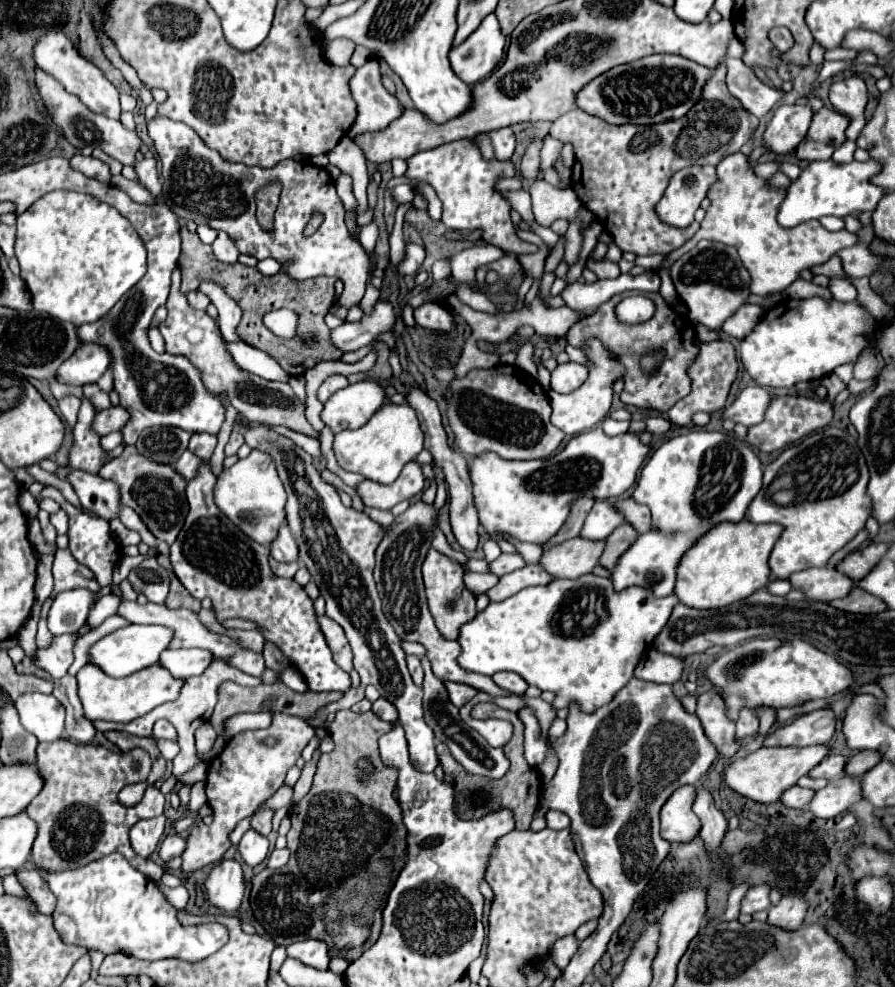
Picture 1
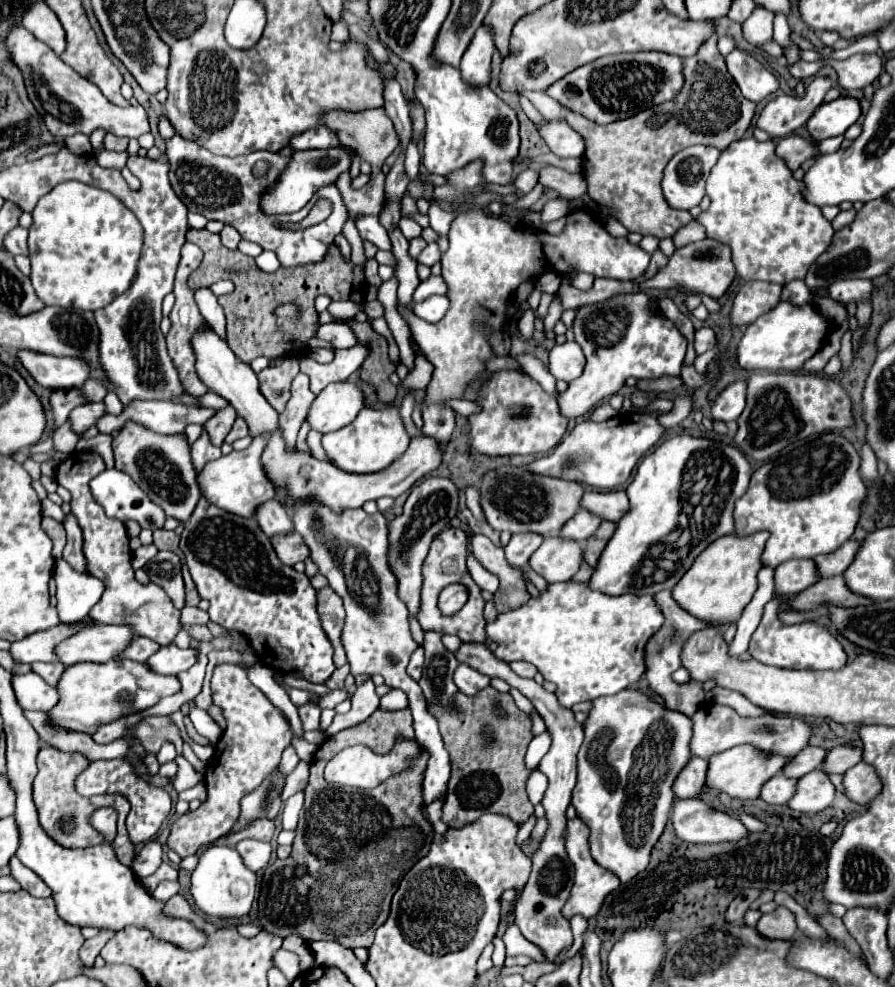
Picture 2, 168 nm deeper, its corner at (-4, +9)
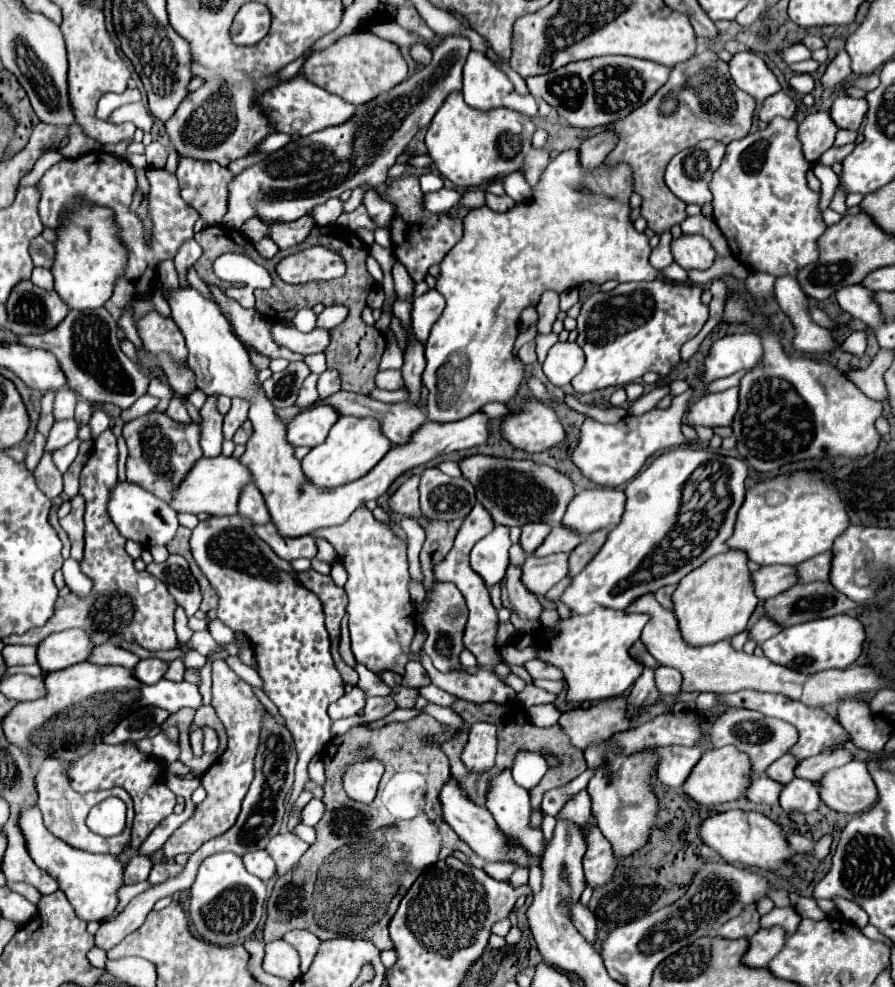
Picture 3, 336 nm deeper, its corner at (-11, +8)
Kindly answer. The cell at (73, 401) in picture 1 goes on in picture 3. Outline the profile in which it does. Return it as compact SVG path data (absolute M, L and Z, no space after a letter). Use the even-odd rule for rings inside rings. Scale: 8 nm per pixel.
M48 453L42 455L40 463L38 463L36 469L34 469L34 477L36 477L36 483L38 483L40 491L42 491L46 497L54 499L56 495L62 493L62 475L60 475L60 471L54 467L54 463L52 463L52 453L50 453L50 455L48 455Z

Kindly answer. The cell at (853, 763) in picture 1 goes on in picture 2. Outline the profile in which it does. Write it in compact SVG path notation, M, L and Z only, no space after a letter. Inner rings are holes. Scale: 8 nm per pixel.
M835 746L833 750L829 750L821 770L845 774L845 770L859 764L861 760L863 760L863 750L861 748L857 748L857 746Z

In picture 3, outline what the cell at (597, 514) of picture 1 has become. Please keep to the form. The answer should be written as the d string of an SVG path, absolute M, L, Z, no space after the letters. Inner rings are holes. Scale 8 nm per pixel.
M556 525L556 527L552 527L552 531L544 539L544 543L538 547L538 551L534 551L534 555L546 557L552 553L570 553L578 543L580 543L580 537L574 531L570 531L562 525Z

